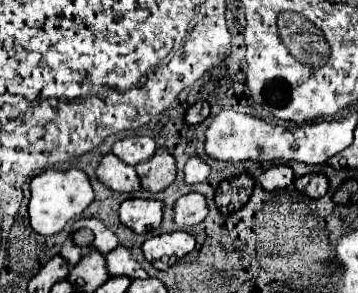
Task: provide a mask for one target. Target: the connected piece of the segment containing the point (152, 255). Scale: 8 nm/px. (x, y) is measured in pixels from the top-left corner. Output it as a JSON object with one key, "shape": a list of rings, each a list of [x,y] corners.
{"shape":[[[183,230],[169,232],[169,234],[159,234],[151,236],[143,246],[145,258],[157,268],[157,270],[167,270],[173,264],[181,260],[185,254],[189,254],[195,248],[195,238]]]}

